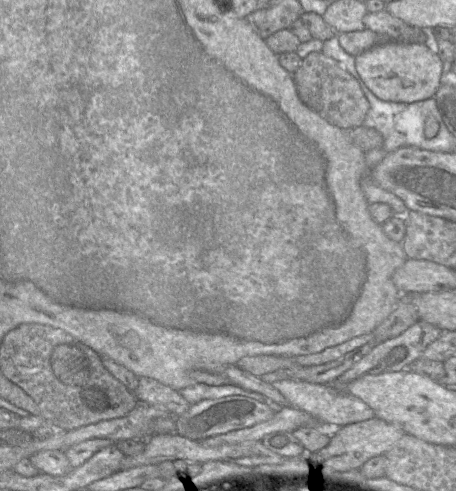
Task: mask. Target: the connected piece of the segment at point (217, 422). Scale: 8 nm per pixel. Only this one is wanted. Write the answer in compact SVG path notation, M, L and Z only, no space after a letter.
M230 395L215 399L204 399L197 404L192 404L187 411L177 417L176 433L192 440L203 441L213 436L267 421L273 417L275 412L273 402L269 404L245 395Z

